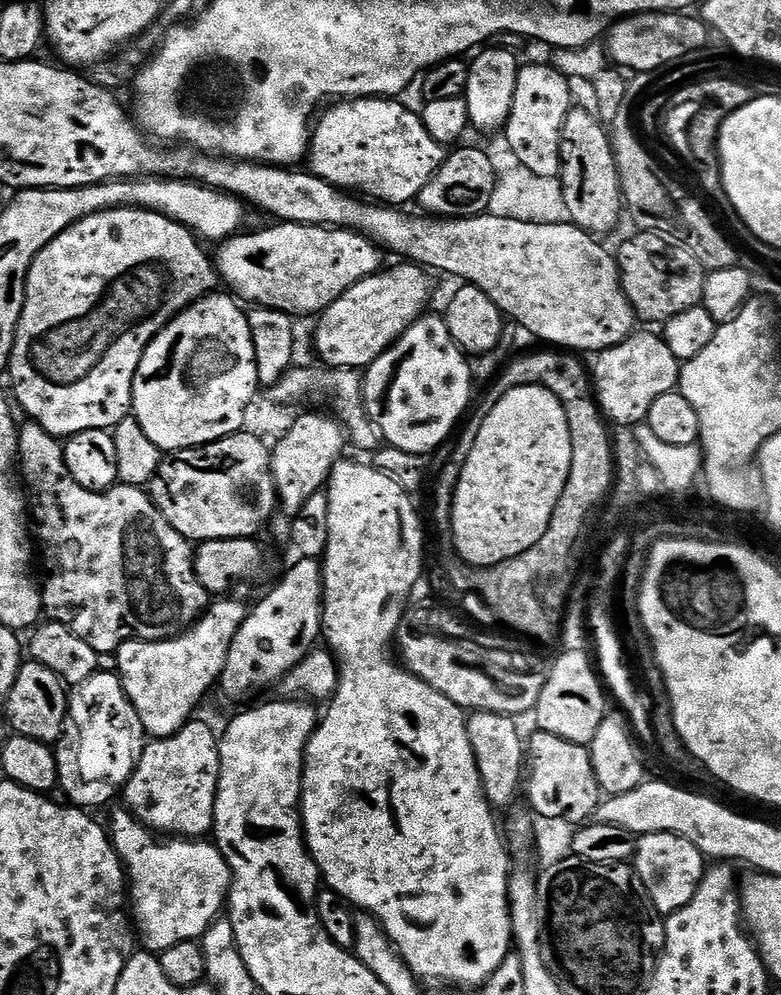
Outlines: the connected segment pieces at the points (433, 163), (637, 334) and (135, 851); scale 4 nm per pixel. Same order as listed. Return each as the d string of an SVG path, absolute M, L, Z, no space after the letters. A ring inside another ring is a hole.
M365 98L363 100L342 100L325 107L323 109L323 111L325 110L324 120L318 121L319 119L317 119L315 121L314 131L310 136L310 143L306 153L307 171L318 178L322 178L326 182L330 182L335 188L343 188L345 190L354 190L352 188L357 188L358 191L362 192L360 194L385 206L408 206L404 204L410 203L411 200L413 203L419 197L422 186L426 186L426 182L430 182L430 178L434 178L434 174L442 166L446 155L446 148L445 145L434 142L434 138L430 138L430 130L426 130L419 111L411 112L406 105L400 103L404 102L396 98Z
M637 330L633 332L631 336L627 336L618 346L608 348L605 352L599 353L599 355L595 357L595 360L594 395L596 403L600 405L601 413L616 426L635 426L645 423L650 414L650 406L654 406L656 399L662 398L662 394L666 394L667 392L677 391L680 383L682 361L678 358L674 358L670 346L666 346L663 335L657 333L655 336L652 332Z
M119 807L112 812L110 839L127 876L130 912L134 917L134 928L138 933L139 943L141 940L144 943L141 945L147 951L159 954L182 942L199 941L207 933L208 928L221 919L228 903L230 873L226 858L215 843L204 838L164 838L161 839L161 844L156 844L157 837L152 829L144 827L127 807Z

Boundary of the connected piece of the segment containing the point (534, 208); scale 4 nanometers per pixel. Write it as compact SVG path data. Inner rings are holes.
M503 134L495 135L485 147L487 158L493 163L496 174L494 193L491 194L487 213L498 218L530 222L532 225L562 225L571 223L570 210L563 197L559 177L542 178L522 165L513 153L509 140Z

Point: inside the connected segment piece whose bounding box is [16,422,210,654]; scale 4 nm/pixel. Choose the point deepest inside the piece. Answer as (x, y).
(114, 570)

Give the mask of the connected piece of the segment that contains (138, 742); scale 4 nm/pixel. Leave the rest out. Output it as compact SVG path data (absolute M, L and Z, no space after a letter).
M97 670L85 682L80 682L71 687L68 695L68 712L72 726L78 729L78 746L76 748L76 766L71 766L68 759L61 757L59 766L59 787L67 794L69 801L75 807L93 810L98 806L108 803L127 784L135 768L135 761L141 755L146 743L146 733L138 712L126 695L117 673Z

